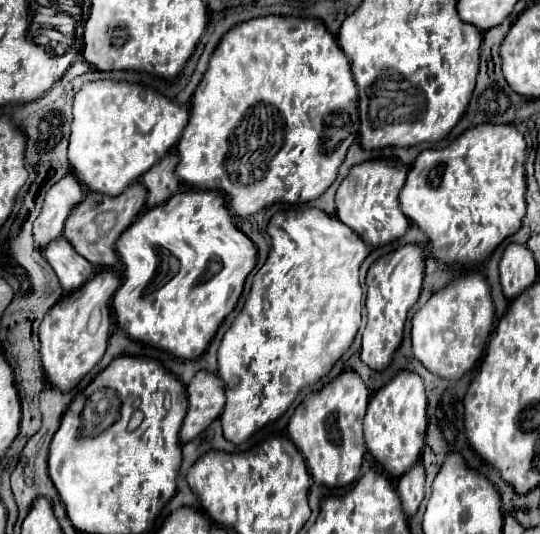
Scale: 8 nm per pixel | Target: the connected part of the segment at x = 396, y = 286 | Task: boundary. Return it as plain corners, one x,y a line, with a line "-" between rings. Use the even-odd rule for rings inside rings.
404,244
396,248
394,252
378,258
366,276
366,330
362,334
362,350
360,358
364,364
368,364
372,370
384,370
394,350
402,342
402,332
406,324
408,310
418,302
420,288
424,280
424,254
422,248
416,244

